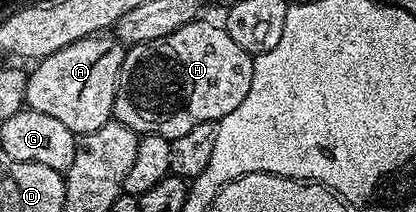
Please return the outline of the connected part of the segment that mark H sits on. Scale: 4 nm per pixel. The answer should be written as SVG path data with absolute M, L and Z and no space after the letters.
M197 18L172 34L166 34L166 38L133 44L125 51L122 70L118 74L113 117L137 134L153 132L170 141L182 138L182 134L194 130L194 126L219 122L242 103L242 98L250 94L250 78L254 78L253 59L253 53L242 50L223 26L207 24L204 18Z

